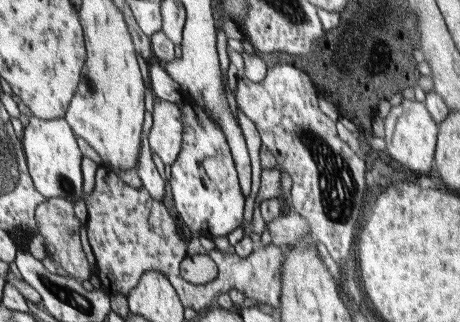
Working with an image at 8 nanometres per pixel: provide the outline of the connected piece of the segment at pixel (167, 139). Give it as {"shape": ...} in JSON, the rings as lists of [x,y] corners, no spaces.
{"shape":[[[153,97],[149,103],[153,123],[147,133],[147,141],[151,147],[151,153],[157,155],[163,165],[175,163],[179,155],[179,147],[183,143],[183,121],[181,111],[175,103]]]}

